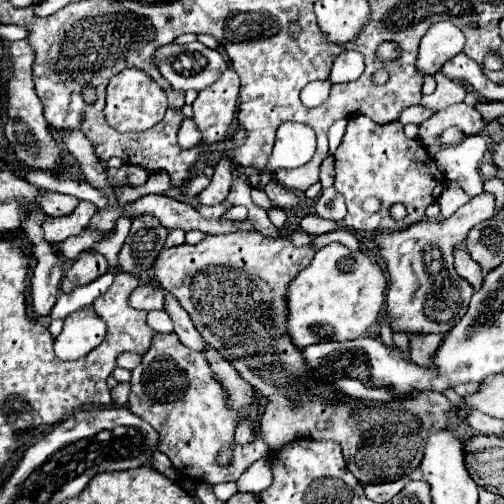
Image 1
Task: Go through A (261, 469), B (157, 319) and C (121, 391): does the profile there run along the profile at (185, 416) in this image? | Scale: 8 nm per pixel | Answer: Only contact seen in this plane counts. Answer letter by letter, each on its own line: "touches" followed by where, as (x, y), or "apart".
A: touches (250, 466)
B: touches (165, 332)
C: touches (128, 394)

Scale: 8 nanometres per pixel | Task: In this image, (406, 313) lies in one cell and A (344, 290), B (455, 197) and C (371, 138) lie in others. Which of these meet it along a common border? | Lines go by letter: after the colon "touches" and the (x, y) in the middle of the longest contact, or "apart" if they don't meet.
A: touches (385, 295)
B: touches (457, 209)
C: touches (400, 228)

